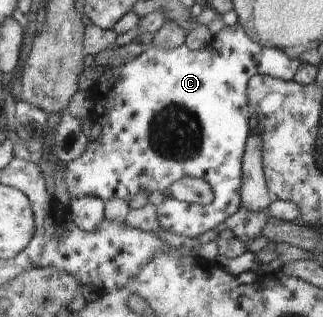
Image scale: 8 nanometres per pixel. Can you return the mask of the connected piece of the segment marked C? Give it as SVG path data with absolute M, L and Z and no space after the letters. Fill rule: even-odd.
M237 22L233 26L225 25L223 32L212 36L205 48L201 48L201 50L189 50L184 44L178 48L163 50L163 47L156 47L150 44L148 49L133 61L118 67L110 67L98 80L93 89L94 109L90 118L92 122L99 122L99 124L102 125L101 138L95 140L95 142L89 142L89 150L85 152L85 156L64 163L67 170L67 186L69 186L69 190L71 190L72 198L81 198L89 194L89 196L99 196L106 202L113 200L113 198L123 198L123 200L127 200L127 202L133 202L133 200L139 196L139 192L145 192L147 196L153 194L153 192L161 192L161 194L164 194L165 199L163 203L157 205L156 214L158 215L159 224L161 224L163 230L173 232L173 234L197 238L197 236L201 236L201 234L204 234L207 230L215 228L215 226L221 224L221 222L225 222L229 216L235 214L242 204L242 157L243 152L246 152L245 142L248 141L247 138L250 138L249 116L247 116L247 108L249 108L249 106L247 106L247 100L245 100L245 86L247 86L247 80L250 80L250 78L253 78L255 75L271 75L285 82L293 82L293 78L297 76L299 69L302 68L302 64L302 62L299 62L299 59L290 59L282 49L266 47L260 44L257 39L252 39L246 33L243 26ZM183 176L205 180L213 189L213 202L210 205L203 206L189 204L171 197L169 195L171 184L179 180L179 178L183 178Z

